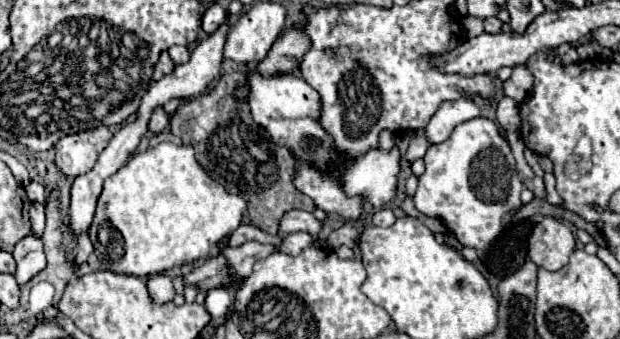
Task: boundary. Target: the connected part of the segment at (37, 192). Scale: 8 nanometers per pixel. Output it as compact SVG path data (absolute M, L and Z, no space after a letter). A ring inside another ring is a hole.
M30 182L28 186L26 186L26 194L28 194L28 200L30 202L40 202L40 204L46 204L46 188L44 188L44 184L40 184L40 182Z

